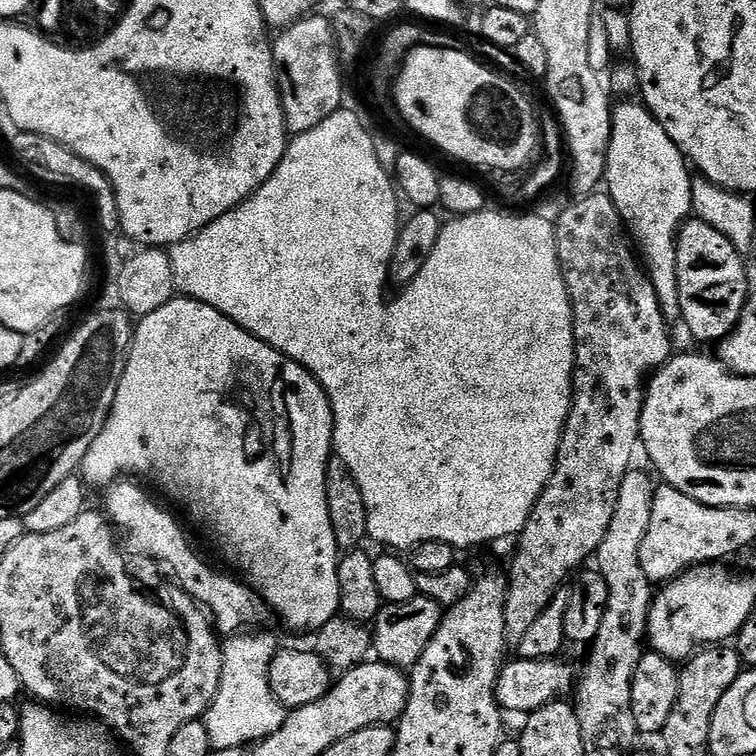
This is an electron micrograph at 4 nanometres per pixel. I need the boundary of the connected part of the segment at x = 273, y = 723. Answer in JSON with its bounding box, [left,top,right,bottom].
[204,630,286,749]

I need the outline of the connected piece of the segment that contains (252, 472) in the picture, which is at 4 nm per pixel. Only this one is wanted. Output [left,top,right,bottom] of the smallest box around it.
[82,298,341,634]

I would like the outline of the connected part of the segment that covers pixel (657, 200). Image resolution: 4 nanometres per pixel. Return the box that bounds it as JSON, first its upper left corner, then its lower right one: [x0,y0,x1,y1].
[606,102,694,322]

